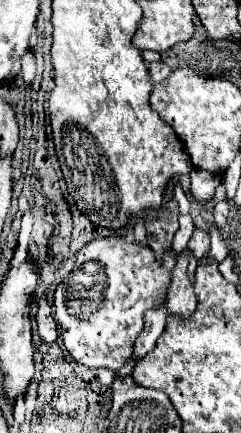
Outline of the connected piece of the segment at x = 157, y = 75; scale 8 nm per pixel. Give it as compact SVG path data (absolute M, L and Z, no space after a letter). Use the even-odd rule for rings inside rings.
M163 61L151 63L151 65L149 65L149 71L151 71L151 79L153 79L153 81L161 81L161 83L165 83L165 81L169 79L169 75L171 75L169 65L165 65Z

